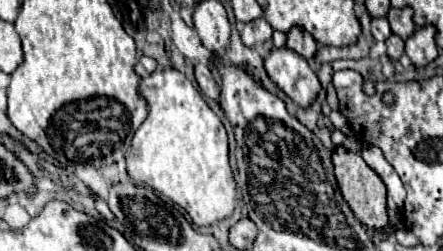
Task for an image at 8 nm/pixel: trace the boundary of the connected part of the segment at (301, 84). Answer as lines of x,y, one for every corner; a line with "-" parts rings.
286,47
274,49
264,59
264,67
278,89
282,89
302,109
308,109
322,89
308,61

